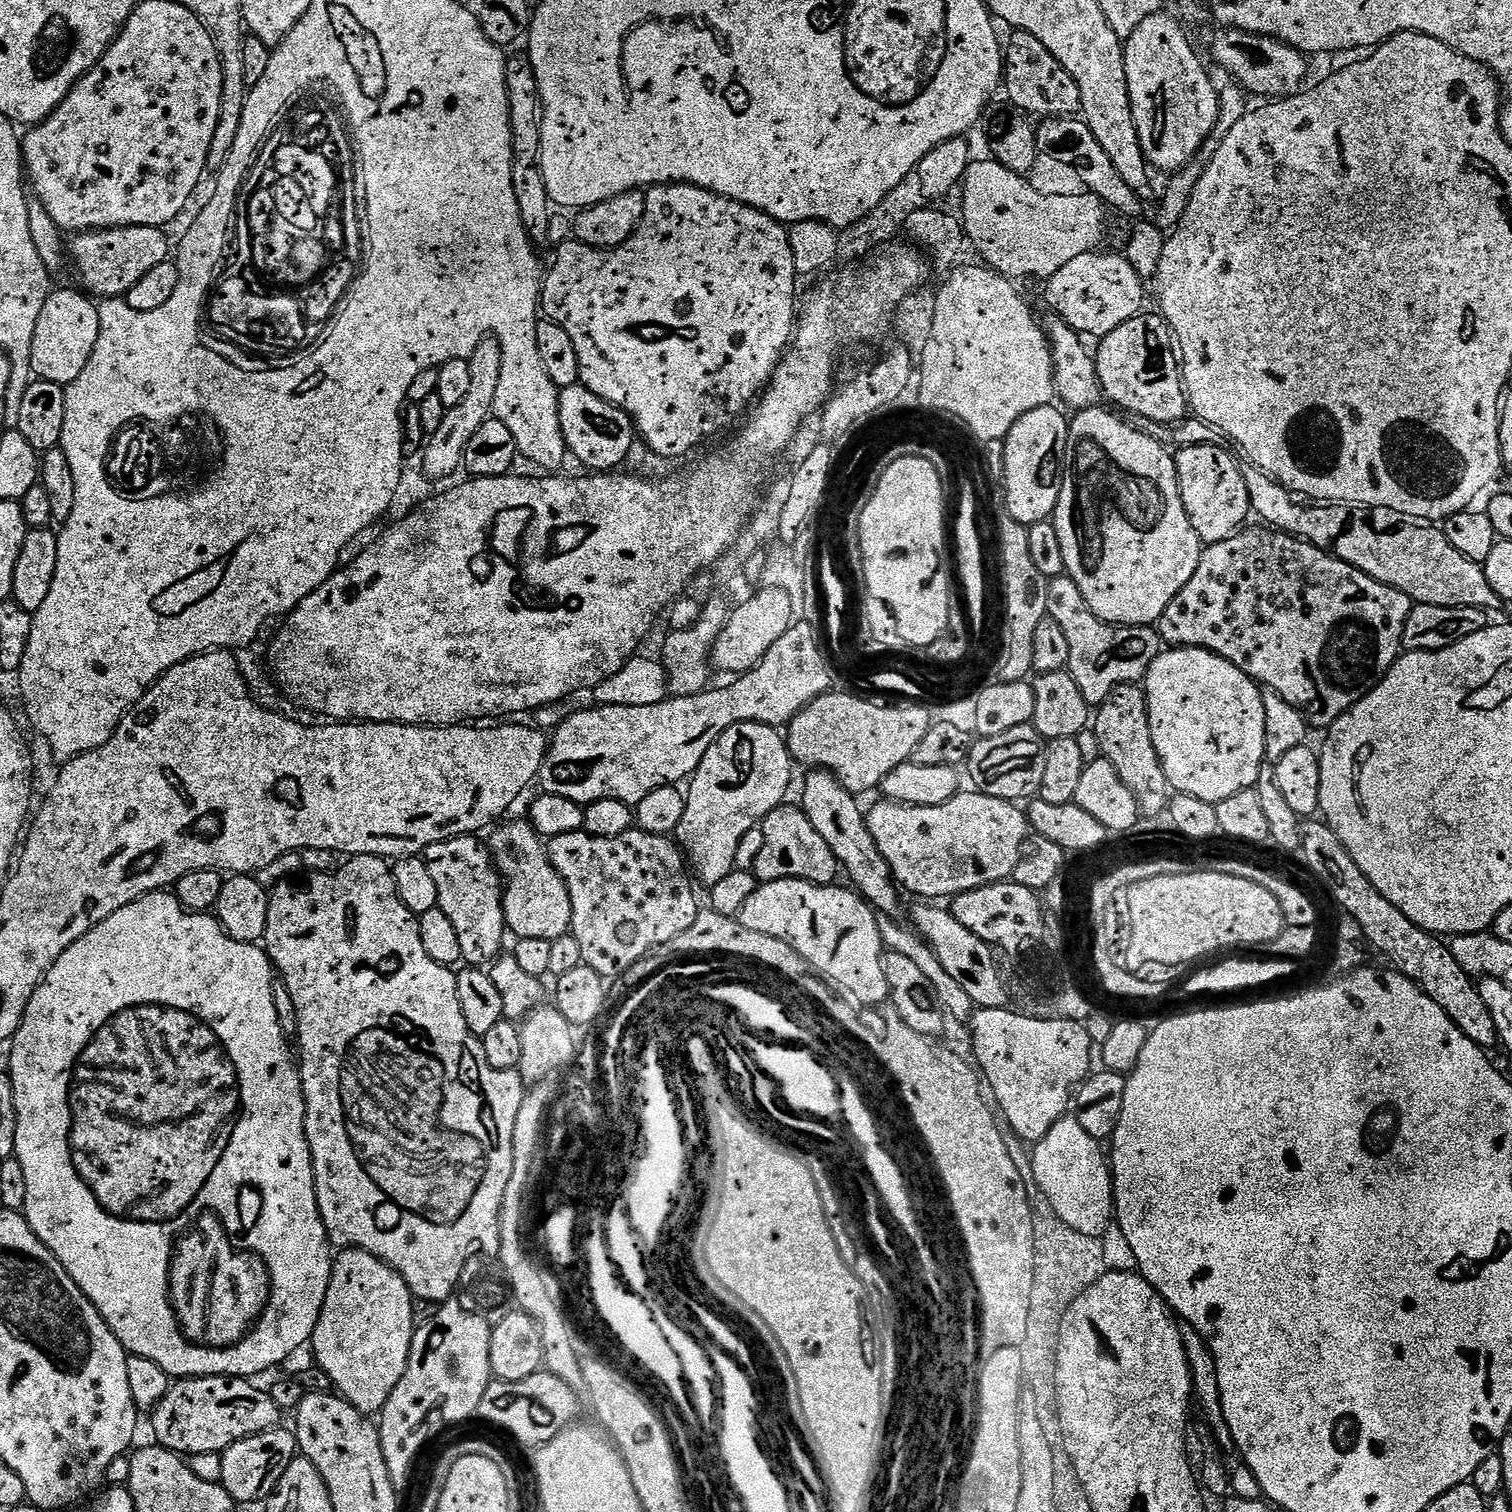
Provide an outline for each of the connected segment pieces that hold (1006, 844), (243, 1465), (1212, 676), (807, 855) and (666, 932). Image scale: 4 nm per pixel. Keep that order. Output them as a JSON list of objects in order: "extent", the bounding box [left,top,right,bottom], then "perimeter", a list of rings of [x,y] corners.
[{"extent":[866,790,1030,902],"perimeter":[[[961,790],[957,792],[954,798],[950,798],[950,802],[939,804],[938,806],[910,806],[909,804],[899,804],[893,800],[885,800],[883,798],[877,799],[878,802],[871,809],[867,809],[866,815],[868,818],[868,829],[870,834],[874,834],[874,842],[878,842],[878,850],[882,850],[882,858],[886,858],[886,862],[892,871],[892,880],[905,893],[913,892],[914,895],[920,896],[916,898],[923,898],[928,902],[936,902],[939,896],[948,896],[947,898],[955,898],[960,896],[963,892],[970,890],[978,890],[987,884],[998,884],[1007,881],[1011,877],[1012,872],[1018,866],[1018,862],[1024,857],[1026,845],[1029,843],[1030,825],[1028,817],[1023,807],[1017,806],[1013,801],[1003,800],[1002,798],[990,798],[985,792],[977,792],[975,790]]]},{"extent":[219,1426,298,1505],"perimeter":[[[277,1426],[269,1430],[269,1432],[260,1432],[256,1436],[247,1436],[245,1440],[239,1440],[225,1448],[220,1460],[220,1477],[219,1483],[229,1492],[233,1501],[237,1505],[252,1504],[255,1500],[260,1502],[267,1501],[273,1490],[278,1486],[278,1482],[282,1478],[282,1474],[286,1474],[286,1466],[290,1466],[290,1462],[295,1460],[298,1455],[298,1445],[296,1443],[295,1431],[284,1429],[284,1426]]]},{"extent":[1142,647,1266,805],"perimeter":[[[1169,647],[1167,650],[1161,651],[1158,658],[1154,658],[1150,670],[1144,675],[1142,687],[1144,689],[1144,696],[1148,700],[1150,738],[1154,738],[1154,750],[1158,750],[1158,758],[1162,762],[1162,770],[1166,774],[1169,785],[1176,792],[1190,794],[1194,798],[1202,798],[1202,802],[1210,802],[1216,805],[1218,802],[1222,802],[1226,798],[1231,798],[1231,796],[1238,794],[1242,790],[1256,787],[1256,783],[1260,777],[1260,769],[1266,760],[1264,755],[1266,710],[1264,709],[1264,692],[1261,685],[1251,680],[1242,670],[1238,670],[1238,666],[1226,662],[1226,658],[1222,658],[1210,650],[1206,650],[1205,648]]]},{"extent":[754,802,841,885],"perimeter":[[[784,802],[765,817],[762,827],[762,851],[758,853],[754,869],[757,881],[808,880],[811,884],[831,885],[841,871],[840,863],[834,858],[834,850],[826,846],[826,838],[814,830],[814,822],[806,818],[803,807]]]},{"extent":[546,830,701,978],"perimeter":[[[581,830],[579,832],[571,832],[570,834],[562,834],[561,836],[553,836],[547,841],[546,847],[554,870],[558,870],[558,874],[563,878],[570,890],[570,902],[572,903],[570,934],[574,938],[578,938],[578,946],[582,946],[584,963],[591,966],[599,976],[605,978],[620,976],[627,968],[634,967],[651,948],[656,948],[659,944],[671,945],[676,937],[683,935],[684,932],[694,926],[696,916],[701,912],[701,905],[696,905],[696,892],[692,889],[694,880],[690,875],[690,868],[686,863],[685,854],[667,836],[655,836],[649,832],[633,830],[622,834],[618,838],[598,838],[597,836],[591,836],[589,832]]]}]

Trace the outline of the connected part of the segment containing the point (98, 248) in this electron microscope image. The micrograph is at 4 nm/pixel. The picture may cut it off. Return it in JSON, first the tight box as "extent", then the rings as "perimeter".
{"extent":[70,226,170,298],"perimeter":[[[150,226],[98,228],[91,232],[82,232],[71,237],[70,264],[76,267],[81,282],[85,284],[83,287],[93,297],[124,298],[134,282],[138,282],[149,270],[154,270],[154,266],[169,259],[170,244],[168,248],[166,233],[164,228]]]}

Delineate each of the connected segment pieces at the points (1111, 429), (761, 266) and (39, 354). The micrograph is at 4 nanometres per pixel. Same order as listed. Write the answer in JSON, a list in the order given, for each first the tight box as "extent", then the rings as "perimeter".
[{"extent":[1054,406,1202,626],"perimeter":[[[1097,406],[1094,408],[1081,408],[1071,417],[1068,426],[1068,460],[1070,467],[1067,469],[1064,477],[1064,485],[1062,486],[1062,494],[1058,498],[1058,506],[1056,507],[1057,515],[1054,523],[1058,530],[1058,539],[1062,542],[1062,558],[1066,558],[1066,575],[1078,586],[1078,590],[1082,590],[1082,598],[1086,598],[1086,606],[1090,606],[1090,610],[1099,618],[1104,620],[1107,624],[1126,624],[1129,626],[1152,626],[1159,621],[1160,616],[1166,610],[1166,606],[1170,606],[1170,602],[1174,598],[1174,594],[1178,594],[1178,590],[1182,590],[1182,586],[1186,586],[1186,582],[1190,582],[1190,578],[1194,578],[1194,570],[1198,570],[1198,562],[1200,561],[1200,553],[1202,545],[1198,534],[1194,534],[1194,526],[1190,526],[1190,518],[1186,518],[1186,510],[1182,506],[1182,498],[1178,490],[1178,478],[1176,477],[1176,462],[1173,453],[1169,451],[1165,445],[1159,444],[1154,438],[1150,438],[1145,432],[1139,432],[1131,423],[1128,424],[1124,420],[1119,420],[1115,416],[1115,411],[1107,412],[1104,406]]]},{"extent":[540,184,798,460],"perimeter":[[[658,184],[647,189],[646,214],[636,232],[629,240],[622,242],[622,246],[591,248],[578,239],[569,238],[557,248],[560,249],[552,260],[552,268],[550,264],[544,285],[540,287],[540,308],[543,315],[562,326],[566,334],[570,334],[574,350],[578,353],[580,383],[598,394],[598,398],[618,406],[632,418],[639,439],[648,444],[648,450],[653,457],[665,456],[668,460],[676,460],[679,456],[694,451],[699,444],[714,439],[719,432],[726,431],[740,415],[743,417],[753,407],[757,397],[772,383],[777,366],[793,343],[798,327],[798,273],[794,266],[794,254],[790,250],[788,228],[779,220],[742,202],[734,202],[693,184]]]},{"extent":[30,287,98,386],"perimeter":[[[57,287],[46,298],[46,306],[42,306],[42,314],[38,314],[38,326],[34,329],[30,350],[35,379],[67,386],[78,378],[78,374],[82,374],[86,362],[90,362],[90,354],[94,354],[94,346],[98,343],[98,304],[95,299],[80,292]]]}]

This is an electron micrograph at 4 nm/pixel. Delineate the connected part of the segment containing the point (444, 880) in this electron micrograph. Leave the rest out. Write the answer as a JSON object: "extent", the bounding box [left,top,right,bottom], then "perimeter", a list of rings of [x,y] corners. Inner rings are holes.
{"extent":[422,835,506,966],"perimeter":[[[475,835],[455,836],[452,840],[443,840],[425,848],[422,859],[427,862],[430,878],[434,878],[434,886],[438,886],[438,907],[444,911],[446,918],[454,922],[454,930],[458,930],[458,946],[462,946],[462,960],[468,966],[488,966],[501,955],[500,947],[506,937],[504,923],[504,893],[502,877],[492,863],[489,849],[479,844]]]}

